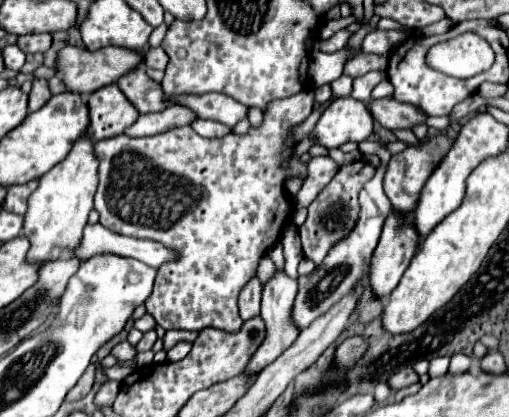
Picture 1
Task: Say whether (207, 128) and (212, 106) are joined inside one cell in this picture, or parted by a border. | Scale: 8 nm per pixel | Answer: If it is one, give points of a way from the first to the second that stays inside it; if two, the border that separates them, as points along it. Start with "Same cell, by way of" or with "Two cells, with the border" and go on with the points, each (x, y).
Two cells, with the border (197, 117), (215, 120), (216, 122), (221, 122), (222, 124), (229, 126), (231, 129)

